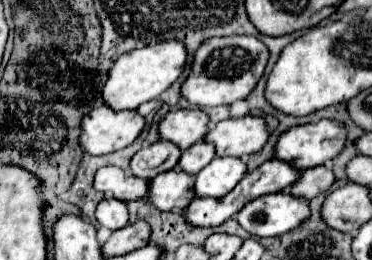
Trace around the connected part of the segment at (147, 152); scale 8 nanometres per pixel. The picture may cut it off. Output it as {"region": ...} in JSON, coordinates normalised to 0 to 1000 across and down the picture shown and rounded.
{"region":[[[427,538],[384,562],[352,615],[352,662],[384,692],[411,692],[422,669],[465,654],[487,608],[487,569],[465,546]]]}

